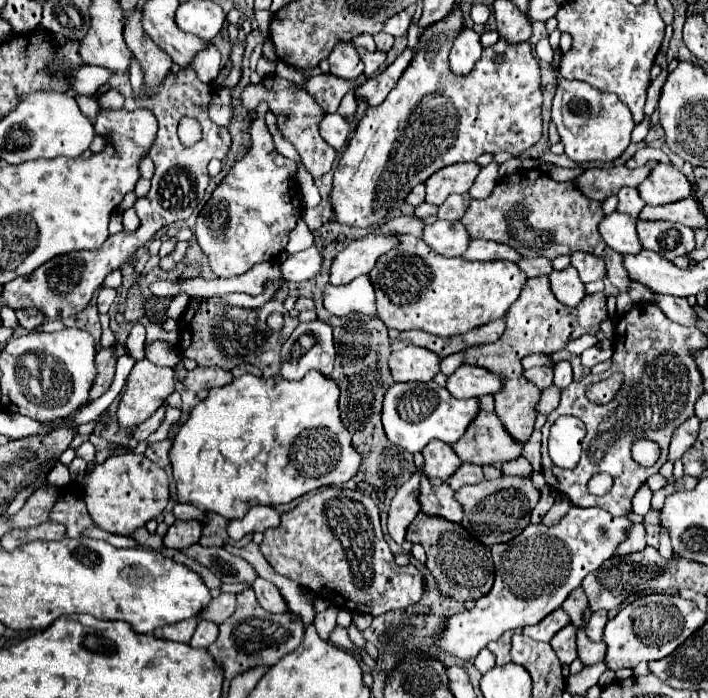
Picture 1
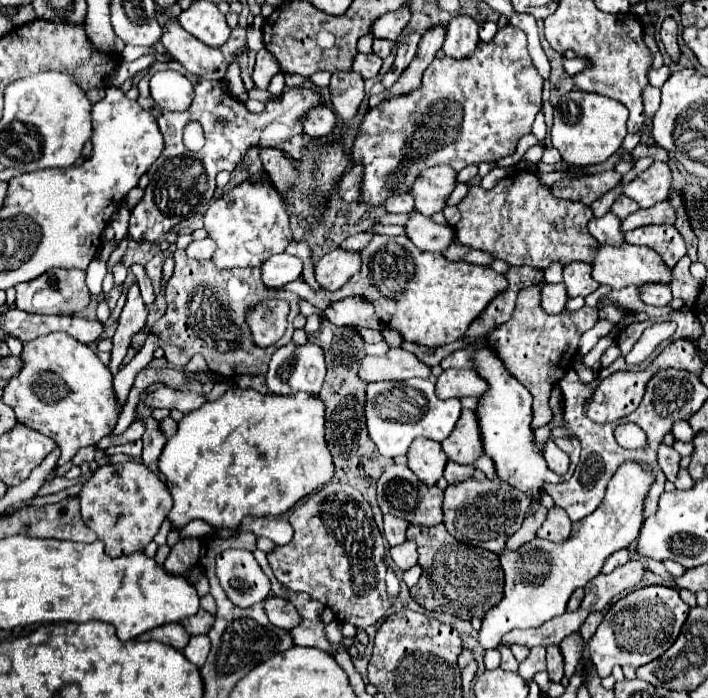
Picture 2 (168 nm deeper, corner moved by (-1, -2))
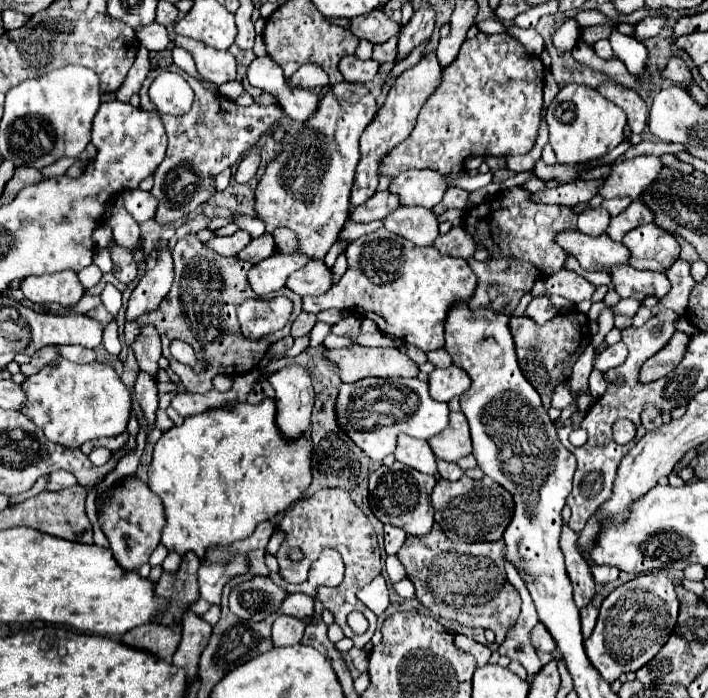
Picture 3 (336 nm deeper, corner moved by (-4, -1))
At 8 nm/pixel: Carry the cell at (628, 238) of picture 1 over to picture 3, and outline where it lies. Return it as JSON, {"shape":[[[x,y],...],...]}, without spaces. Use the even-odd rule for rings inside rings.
{"shape":[[[585,207],[579,213],[579,221],[577,221],[577,229],[581,233],[589,233],[589,235],[597,235],[597,233],[605,233],[605,225],[609,225],[609,213],[605,213],[603,207]]]}

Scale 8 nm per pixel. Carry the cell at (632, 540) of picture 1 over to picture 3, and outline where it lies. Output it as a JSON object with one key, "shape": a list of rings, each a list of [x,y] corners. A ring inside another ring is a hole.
{"shape":[[[593,565],[591,567],[591,573],[597,581],[597,585],[605,585],[609,581],[615,581],[619,577],[619,569],[613,569],[613,567],[599,567],[599,565]]]}

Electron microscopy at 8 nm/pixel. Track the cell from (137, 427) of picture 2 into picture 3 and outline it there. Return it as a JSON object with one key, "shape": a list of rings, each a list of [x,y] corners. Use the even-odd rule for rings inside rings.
{"shape":[[[123,433],[121,437],[109,437],[109,439],[93,439],[91,441],[91,445],[93,447],[105,447],[105,449],[109,449],[109,451],[117,451],[117,449],[121,449],[123,445],[125,445],[125,441],[127,441],[127,433]]]}

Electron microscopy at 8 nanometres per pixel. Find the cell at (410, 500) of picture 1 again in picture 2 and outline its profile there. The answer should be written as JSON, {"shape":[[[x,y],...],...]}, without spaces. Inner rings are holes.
{"shape":[[[390,514],[384,516],[384,536],[390,546],[398,546],[406,540],[406,528],[408,528],[406,520],[390,516]]]}

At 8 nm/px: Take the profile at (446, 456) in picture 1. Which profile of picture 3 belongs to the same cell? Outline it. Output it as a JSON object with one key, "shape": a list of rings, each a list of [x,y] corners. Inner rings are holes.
{"shape":[[[405,433],[397,435],[397,449],[395,449],[395,459],[399,463],[405,463],[421,473],[429,473],[435,475],[437,473],[437,463],[435,463],[435,455],[429,449],[427,441],[421,439],[413,439]]]}

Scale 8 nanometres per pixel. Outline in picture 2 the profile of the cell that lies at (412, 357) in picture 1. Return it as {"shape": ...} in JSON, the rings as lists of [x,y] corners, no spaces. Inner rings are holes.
{"shape":[[[392,348],[386,356],[366,356],[360,364],[360,376],[366,382],[408,380],[414,376],[430,378],[430,374],[430,366],[404,348]]]}

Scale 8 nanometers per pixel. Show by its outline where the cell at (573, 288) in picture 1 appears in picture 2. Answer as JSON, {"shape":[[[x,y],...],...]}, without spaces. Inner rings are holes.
{"shape":[[[544,284],[542,286],[542,308],[548,314],[560,314],[566,310],[566,302],[570,300],[564,284]]]}

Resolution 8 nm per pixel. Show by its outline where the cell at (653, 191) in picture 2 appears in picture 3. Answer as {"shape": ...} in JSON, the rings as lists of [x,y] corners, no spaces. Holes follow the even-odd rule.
{"shape":[[[639,155],[633,159],[623,159],[619,163],[611,165],[611,173],[603,177],[603,187],[599,189],[599,195],[603,199],[613,197],[631,197],[639,199],[641,189],[657,177],[657,173],[663,169],[663,163],[655,155]]]}

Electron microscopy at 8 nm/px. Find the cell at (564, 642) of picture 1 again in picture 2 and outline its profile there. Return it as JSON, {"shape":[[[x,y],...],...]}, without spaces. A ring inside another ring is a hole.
{"shape":[[[548,646],[548,654],[546,654],[546,662],[548,662],[548,674],[550,680],[560,682],[564,676],[564,656],[560,652],[560,646]]]}

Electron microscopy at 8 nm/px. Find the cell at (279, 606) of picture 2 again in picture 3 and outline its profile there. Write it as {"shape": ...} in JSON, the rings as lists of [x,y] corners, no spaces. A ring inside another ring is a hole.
{"shape":[[[281,615],[275,619],[273,629],[271,629],[271,639],[275,647],[285,647],[285,645],[295,645],[301,641],[305,631],[305,625],[301,625],[299,619],[291,615]]]}

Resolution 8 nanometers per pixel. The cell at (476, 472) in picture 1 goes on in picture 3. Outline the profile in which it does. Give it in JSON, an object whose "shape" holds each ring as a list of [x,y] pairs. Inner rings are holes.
{"shape":[[[441,459],[437,461],[437,471],[443,479],[449,479],[449,481],[457,481],[463,475],[463,471],[459,469],[457,463],[447,463],[447,461],[441,461]]]}

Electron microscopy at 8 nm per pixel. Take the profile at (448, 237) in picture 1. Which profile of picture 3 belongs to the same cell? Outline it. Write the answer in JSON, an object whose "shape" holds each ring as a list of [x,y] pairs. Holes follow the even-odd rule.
{"shape":[[[397,207],[383,219],[383,227],[419,247],[431,245],[439,235],[437,217],[425,207]]]}

